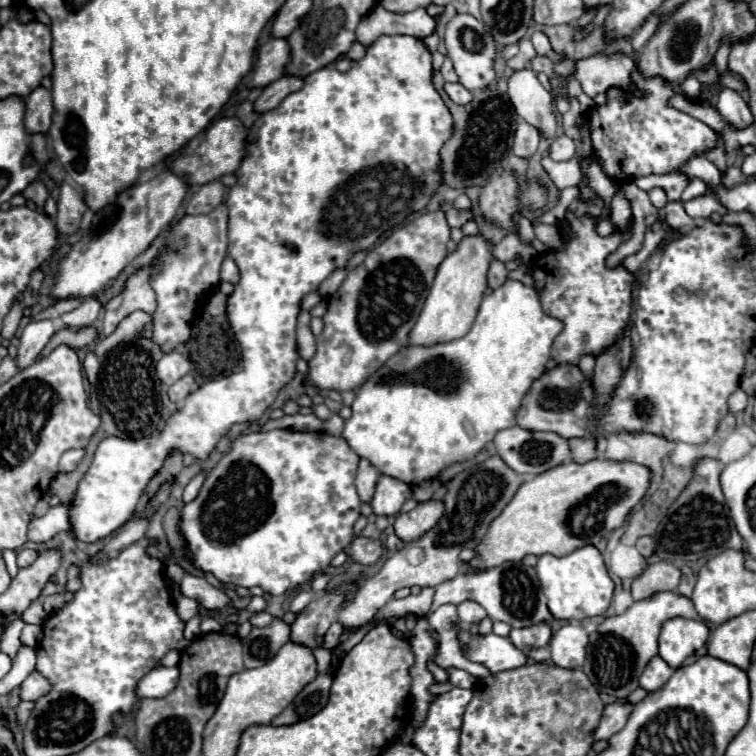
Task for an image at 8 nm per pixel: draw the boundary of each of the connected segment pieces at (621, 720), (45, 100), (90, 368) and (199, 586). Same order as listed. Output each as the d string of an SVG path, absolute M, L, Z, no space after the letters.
M610 703L604 707L604 715L600 719L600 725L598 729L594 731L594 741L600 741L600 739L610 739L614 733L618 733L624 725L626 725L626 719L632 711L632 705L630 703Z
M38 87L26 97L26 113L24 113L24 127L30 135L46 135L52 125L52 95L48 89Z
M88 351L86 359L84 359L84 371L86 371L86 375L88 375L88 379L90 379L92 385L96 383L98 369L100 369L100 361L98 361L98 357L96 357L94 351Z
M184 575L180 581L180 589L184 597L196 599L208 611L222 611L230 605L230 599L224 595L224 591L214 589L204 577Z

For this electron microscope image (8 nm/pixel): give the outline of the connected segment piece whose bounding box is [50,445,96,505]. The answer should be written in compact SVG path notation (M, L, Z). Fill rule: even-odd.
M88 445L84 451L84 457L82 457L82 463L72 471L72 473L58 473L52 483L50 483L50 493L56 495L60 499L62 505L68 505L76 493L76 487L78 487L78 481L84 477L84 473L88 471L90 467L90 461L92 461L92 455L94 455L94 449L96 445Z

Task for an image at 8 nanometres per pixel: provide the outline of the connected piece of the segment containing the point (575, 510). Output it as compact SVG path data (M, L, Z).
M592 459L588 463L568 461L548 473L540 473L520 485L516 497L502 509L500 517L488 527L484 541L476 545L468 569L492 569L504 561L520 561L526 555L552 553L568 555L584 545L598 545L616 527L624 523L632 507L644 497L650 483L650 471L638 463L618 463Z

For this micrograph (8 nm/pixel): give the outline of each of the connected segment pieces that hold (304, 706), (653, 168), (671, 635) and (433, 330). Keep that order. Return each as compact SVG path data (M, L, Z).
M320 673L312 683L308 683L298 693L298 697L278 717L272 719L272 725L294 725L302 719L316 715L328 703L330 685L332 685L332 679Z
M636 69L632 73L632 81L646 93L646 97L640 99L628 89L610 87L608 103L588 113L594 157L602 161L608 177L622 183L640 175L672 173L690 157L702 155L716 145L716 133L706 123L668 107L668 99L676 91L666 85L666 81L658 77L644 79Z
M676 617L664 623L660 633L660 657L674 669L682 665L682 661L694 655L698 649L706 645L710 629L704 621L692 621L684 617Z
M464 237L454 253L448 253L448 257L438 267L434 285L430 289L430 295L426 297L426 303L422 307L422 313L412 327L412 333L408 335L408 345L436 345L440 341L454 341L464 337L478 313L478 305L486 291L486 273L488 265L492 261L490 243L482 237Z

